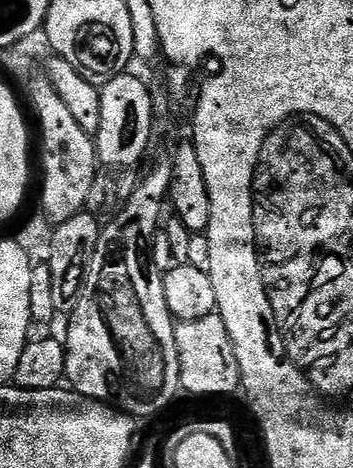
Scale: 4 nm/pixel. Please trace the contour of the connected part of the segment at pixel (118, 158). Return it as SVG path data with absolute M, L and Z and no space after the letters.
M122 73L117 75L109 83L101 87L101 110L99 129L95 136L97 144L97 158L106 168L138 166L141 158L146 158L148 149L148 137L151 135L151 95L148 92L148 82L137 75Z

